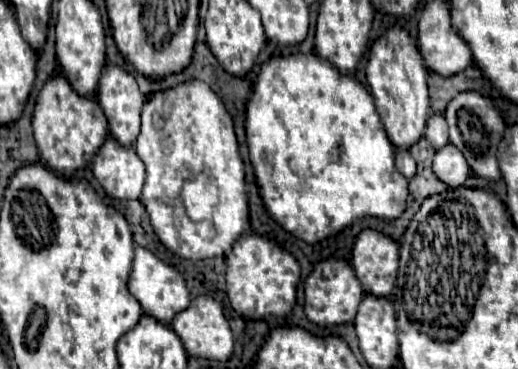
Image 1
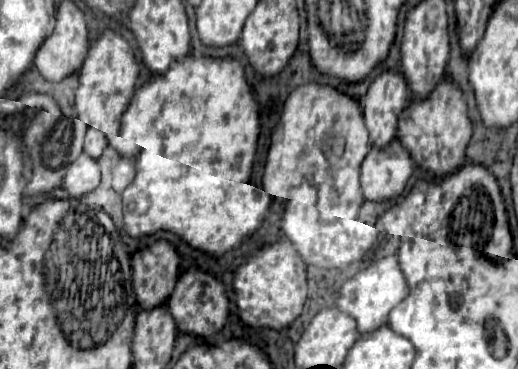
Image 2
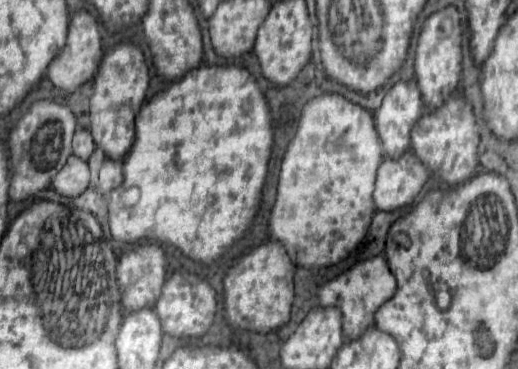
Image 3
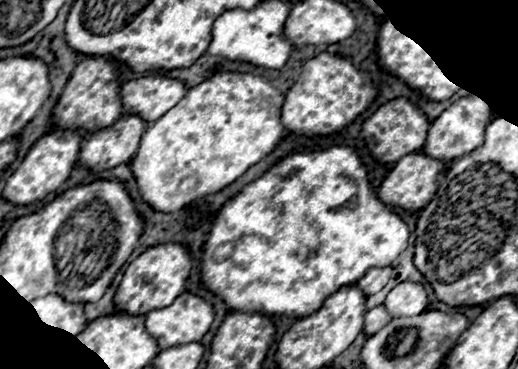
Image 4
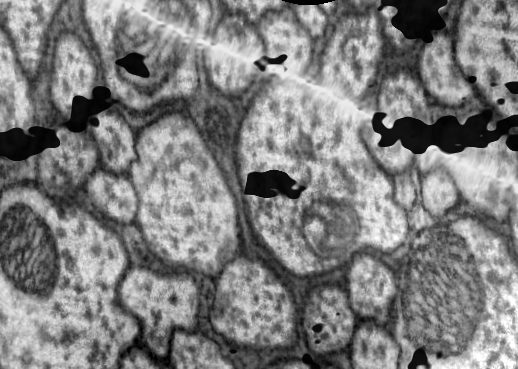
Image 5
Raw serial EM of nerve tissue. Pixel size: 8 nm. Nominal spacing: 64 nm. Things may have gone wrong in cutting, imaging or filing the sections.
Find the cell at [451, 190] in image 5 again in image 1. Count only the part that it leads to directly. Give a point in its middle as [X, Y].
[449, 167]

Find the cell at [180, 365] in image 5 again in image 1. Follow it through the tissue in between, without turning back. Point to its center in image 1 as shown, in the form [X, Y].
[205, 332]

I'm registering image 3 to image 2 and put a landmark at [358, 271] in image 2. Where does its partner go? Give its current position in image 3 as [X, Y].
[345, 267]

